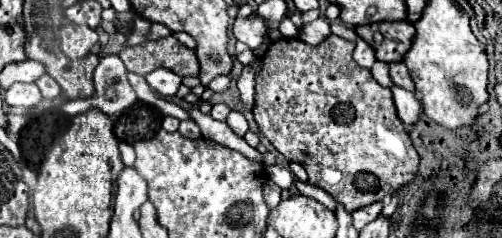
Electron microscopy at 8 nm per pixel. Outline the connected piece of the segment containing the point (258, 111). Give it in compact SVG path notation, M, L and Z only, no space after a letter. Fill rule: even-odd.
M328 36L322 44L318 46L310 46L306 42L302 42L300 38L278 38L276 42L272 42L272 46L268 48L268 52L262 56L262 66L260 66L260 72L256 74L256 96L254 96L254 120L260 128L260 132L270 140L270 144L290 162L298 162L306 168L308 172L308 182L326 190L336 202L344 204L344 208L348 212L352 210L358 210L362 206L368 206L372 202L378 202L382 200L384 196L388 194L394 194L398 188L402 188L404 184L412 182L414 176L416 176L416 170L418 170L418 154L412 146L412 140L406 132L406 128L402 126L402 120L398 118L396 114L396 106L394 106L394 100L392 100L392 92L384 86L380 86L370 70L366 68L360 68L354 60L352 60L352 50L354 50L354 42L348 42L348 40L342 40L338 36Z

